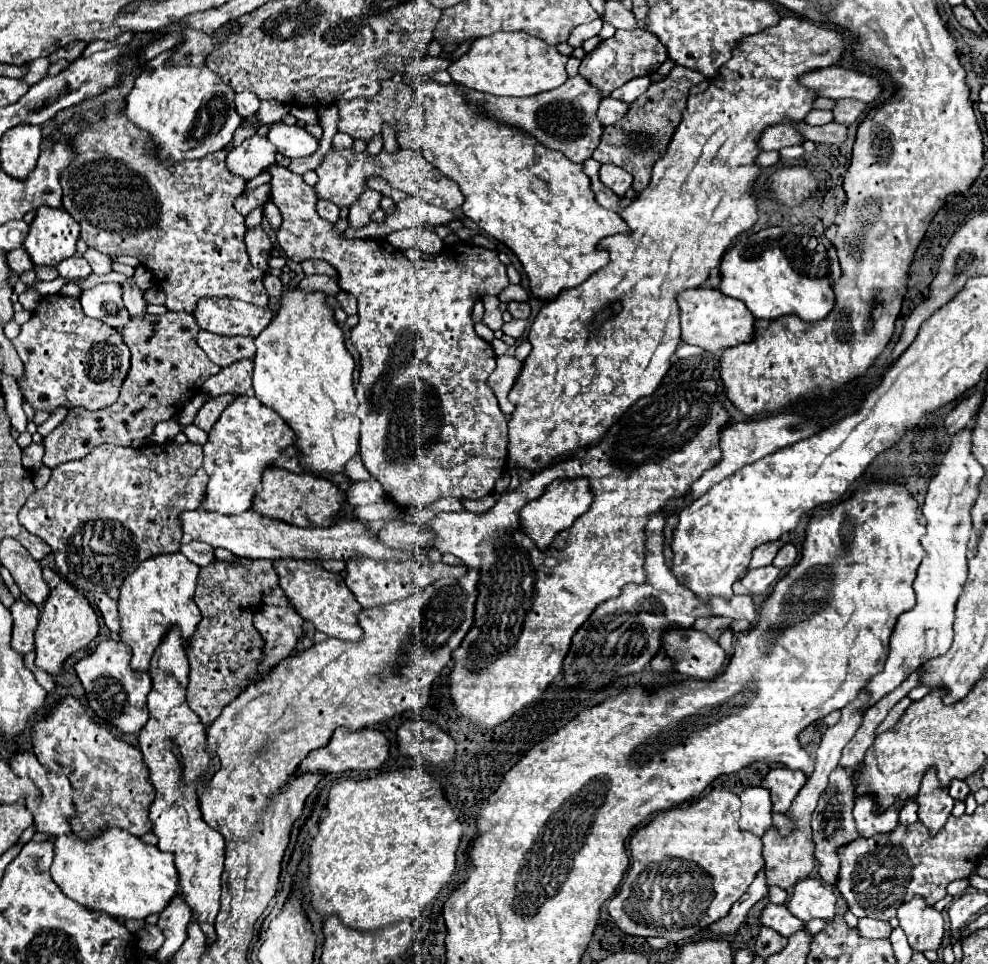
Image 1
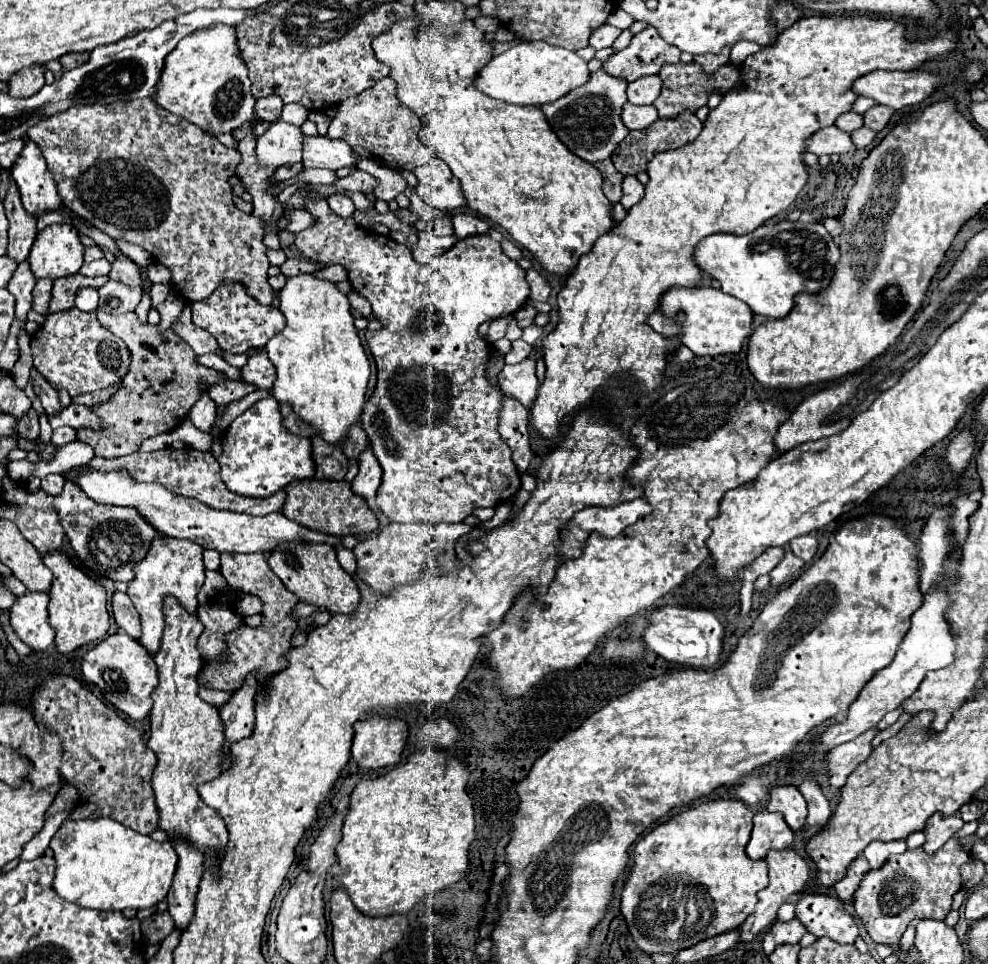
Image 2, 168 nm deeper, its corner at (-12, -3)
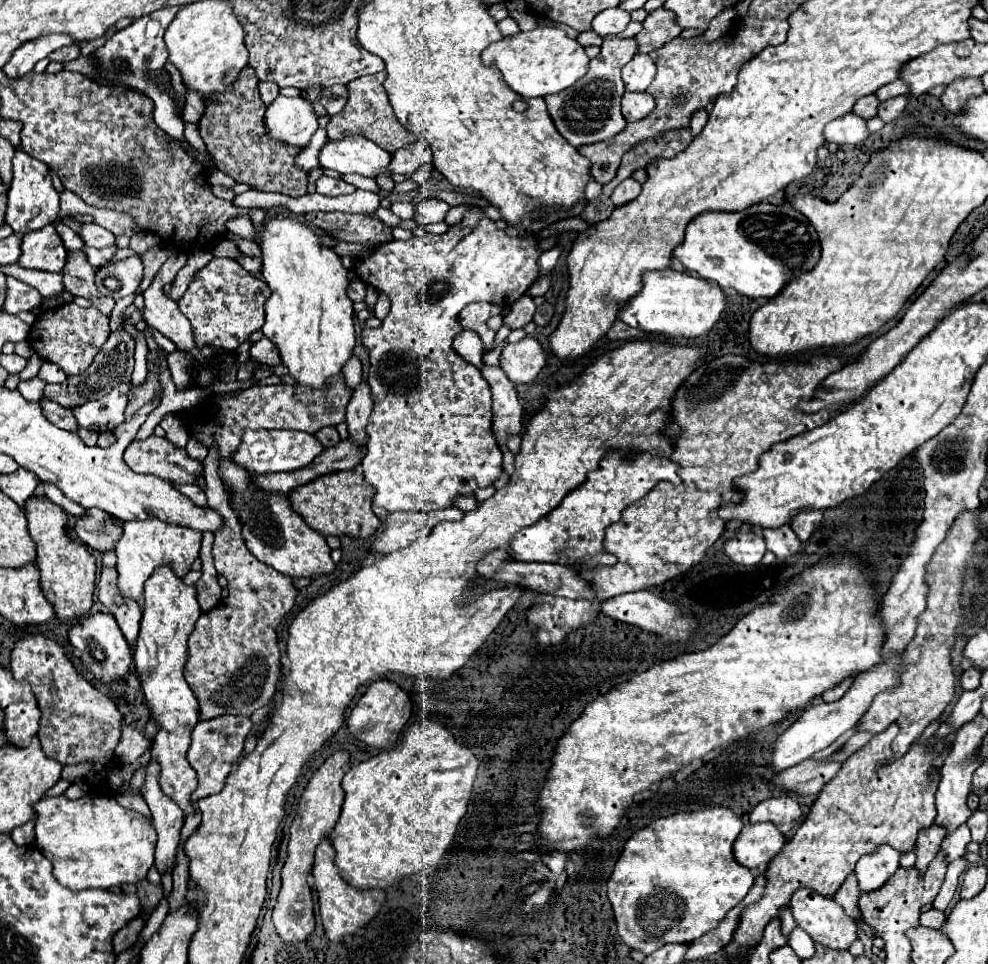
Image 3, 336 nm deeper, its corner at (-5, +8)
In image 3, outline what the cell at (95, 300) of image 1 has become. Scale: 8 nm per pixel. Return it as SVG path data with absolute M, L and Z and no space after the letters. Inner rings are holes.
M133 255L129 259L121 259L121 261L109 263L107 267L97 271L97 285L99 285L101 293L103 295L113 295L113 299L121 299L121 297L133 295L139 289L141 281L143 281L143 263L141 263L139 255ZM107 277L115 277L119 281L119 289L117 291L105 289L103 281Z

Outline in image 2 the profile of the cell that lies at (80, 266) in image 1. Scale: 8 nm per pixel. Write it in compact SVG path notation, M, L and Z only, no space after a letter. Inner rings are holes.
M98 260L98 262L88 262L80 268L82 276L106 276L110 272L108 260Z

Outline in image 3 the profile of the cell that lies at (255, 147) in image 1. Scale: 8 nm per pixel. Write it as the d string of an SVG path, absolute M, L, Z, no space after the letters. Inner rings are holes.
M283 97L267 105L265 125L269 135L285 141L289 145L305 147L311 141L311 135L317 131L317 113L305 97Z

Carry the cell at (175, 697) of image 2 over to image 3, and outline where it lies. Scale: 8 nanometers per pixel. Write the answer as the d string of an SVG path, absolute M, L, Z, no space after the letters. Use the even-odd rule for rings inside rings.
M167 565L155 569L151 577L145 581L143 589L143 619L141 629L135 645L133 665L135 671L141 675L141 689L145 693L147 705L155 721L159 723L159 733L153 739L151 757L159 759L161 777L159 785L183 811L191 811L193 805L189 801L191 791L195 789L197 775L191 771L187 763L187 747L191 745L191 731L199 721L199 701L195 693L187 685L183 677L183 667L187 663L187 639L201 615L201 607L197 603L197 589L195 585L183 583L181 577Z

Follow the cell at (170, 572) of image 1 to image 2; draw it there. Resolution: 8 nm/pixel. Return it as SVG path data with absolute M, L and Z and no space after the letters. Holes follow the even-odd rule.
M164 538L164 540L154 540L150 554L134 568L134 580L128 584L128 596L132 604L136 606L142 622L142 638L140 644L148 650L150 656L154 656L160 650L162 644L162 632L164 632L164 598L174 596L180 606L196 614L198 610L198 592L204 584L204 562L202 562L202 548L194 542L186 540L176 540L176 538Z

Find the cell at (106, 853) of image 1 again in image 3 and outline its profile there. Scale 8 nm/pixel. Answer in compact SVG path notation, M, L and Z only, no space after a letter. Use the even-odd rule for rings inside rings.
M65 795L43 797L33 803L35 809L35 835L39 851L53 863L53 875L65 887L75 891L91 887L119 887L123 883L137 883L145 879L149 867L155 863L155 843L157 835L151 821L137 811L121 807L113 797L107 795L85 795L81 799L67 799Z

